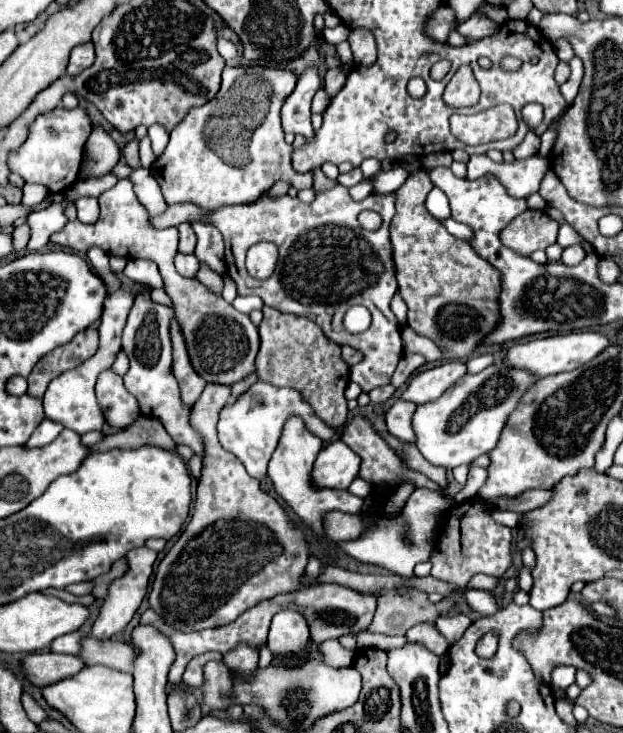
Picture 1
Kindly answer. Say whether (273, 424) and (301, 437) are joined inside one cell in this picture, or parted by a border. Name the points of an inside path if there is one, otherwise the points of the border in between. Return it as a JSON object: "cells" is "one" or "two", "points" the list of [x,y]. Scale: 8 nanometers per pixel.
{"cells":"two","points":[[267,478],[271,456],[279,445],[286,421],[290,417],[299,417],[300,421],[303,421],[305,428],[312,435],[318,436],[325,442]]}

